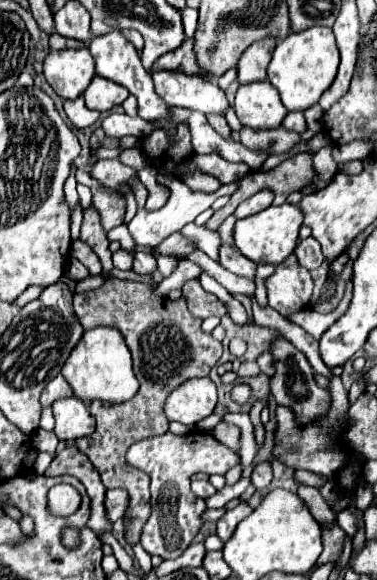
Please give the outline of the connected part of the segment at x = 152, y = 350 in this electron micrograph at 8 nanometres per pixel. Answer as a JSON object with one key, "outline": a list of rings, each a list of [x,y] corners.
{"outline":[[[106,279],[102,287],[74,295],[74,311],[84,329],[114,327],[122,333],[132,359],[134,373],[140,381],[140,391],[126,403],[104,403],[92,401],[90,413],[96,419],[96,431],[82,439],[76,439],[76,447],[94,463],[106,489],[122,487],[130,495],[128,511],[132,525],[126,531],[128,545],[140,541],[142,527],[150,515],[150,479],[144,471],[134,469],[126,463],[124,455],[128,447],[140,439],[162,435],[168,431],[168,419],[164,415],[164,399],[168,393],[192,377],[208,377],[210,369],[222,357],[222,343],[200,331],[200,319],[194,319],[184,299],[172,303],[166,297],[156,297],[150,285],[138,281]]]}

